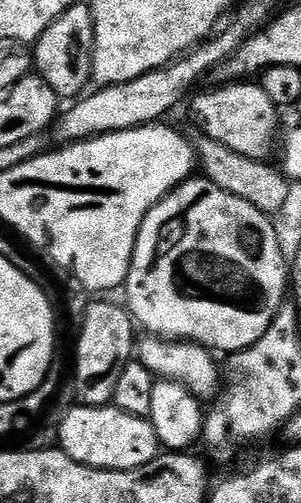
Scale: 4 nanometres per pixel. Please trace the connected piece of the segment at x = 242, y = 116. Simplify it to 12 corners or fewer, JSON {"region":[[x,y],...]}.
{"region":[[248,80],[191,99],[197,131],[267,163],[281,111]]}

